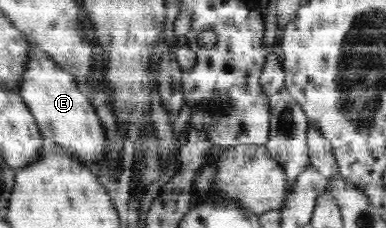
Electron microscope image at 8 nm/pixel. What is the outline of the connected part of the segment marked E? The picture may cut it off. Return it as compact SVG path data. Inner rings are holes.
M34 47L34 56L30 56L30 68L26 68L26 76L21 77L22 92L17 93L37 121L46 148L54 145L62 147L62 150L68 148L72 152L72 158L80 158L82 162L96 162L98 158L104 158L108 152L104 127L100 126L91 99L78 88L70 73L54 63L50 55Z

